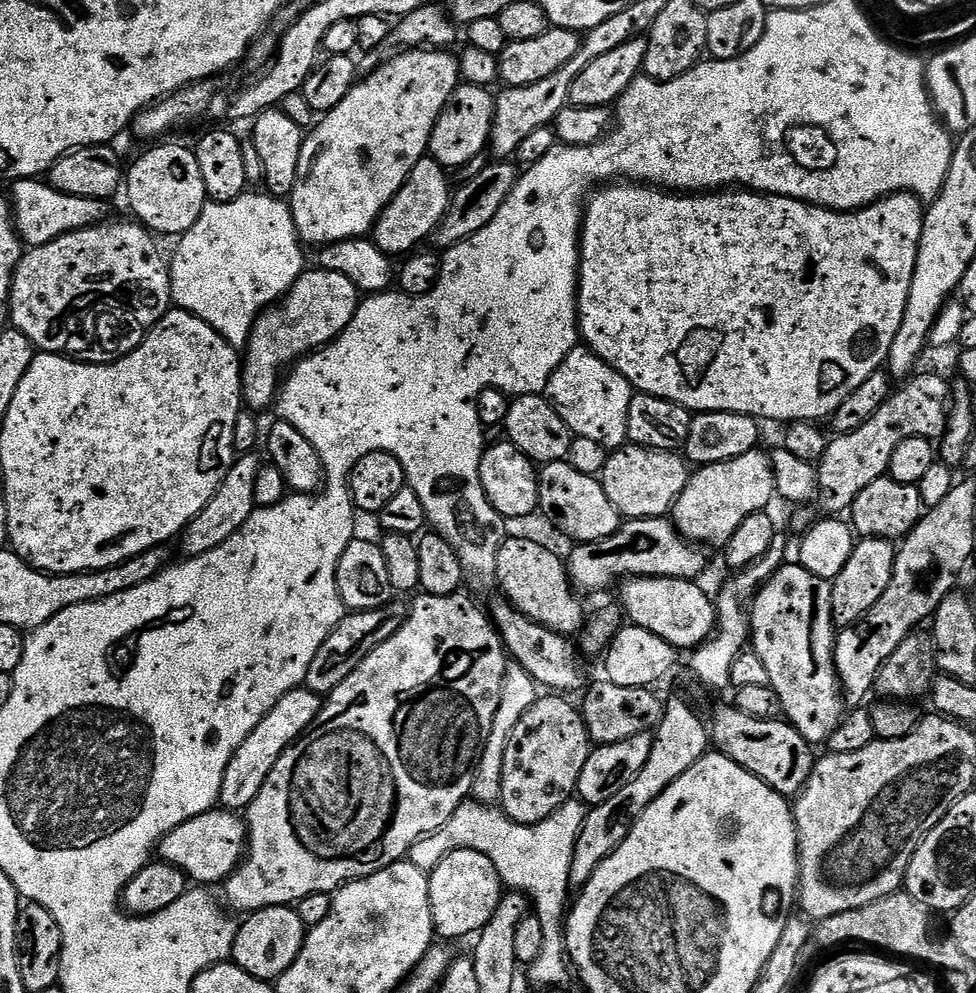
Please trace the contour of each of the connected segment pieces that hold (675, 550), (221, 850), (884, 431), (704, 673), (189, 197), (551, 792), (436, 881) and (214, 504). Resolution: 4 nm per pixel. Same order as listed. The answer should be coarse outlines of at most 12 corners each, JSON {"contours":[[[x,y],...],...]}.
{"contours":[[[625,519],[566,556],[573,589],[637,576],[695,581],[708,564],[671,519]],[[213,810],[170,830],[158,856],[200,886],[246,855],[246,824]],[[913,375],[870,418],[833,435],[818,504],[844,514],[906,438],[935,441],[950,384]],[[783,539],[715,593],[716,629],[691,653],[708,688],[728,688],[750,644],[753,596],[785,563]],[[157,143],[127,169],[131,215],[179,238],[209,203],[195,151]],[[544,694],[509,736],[498,804],[519,824],[573,799],[579,707]],[[454,850],[428,877],[435,935],[475,937],[502,885],[478,850]],[[259,455],[233,463],[178,545],[201,556],[226,542],[254,511]]]}

